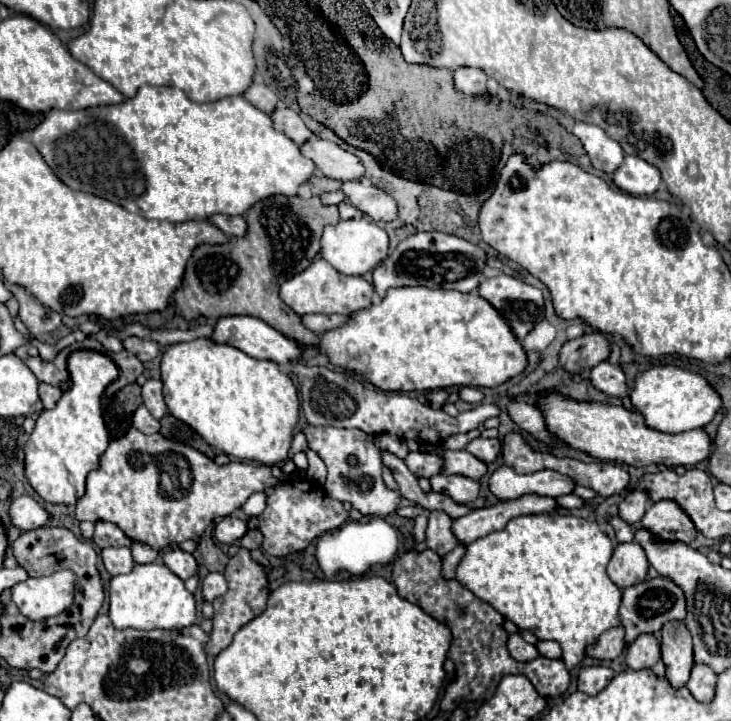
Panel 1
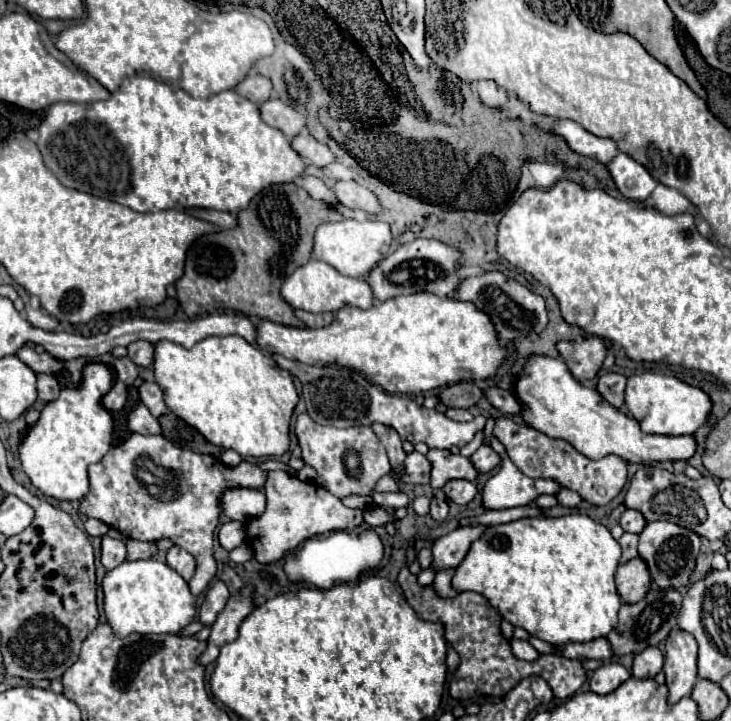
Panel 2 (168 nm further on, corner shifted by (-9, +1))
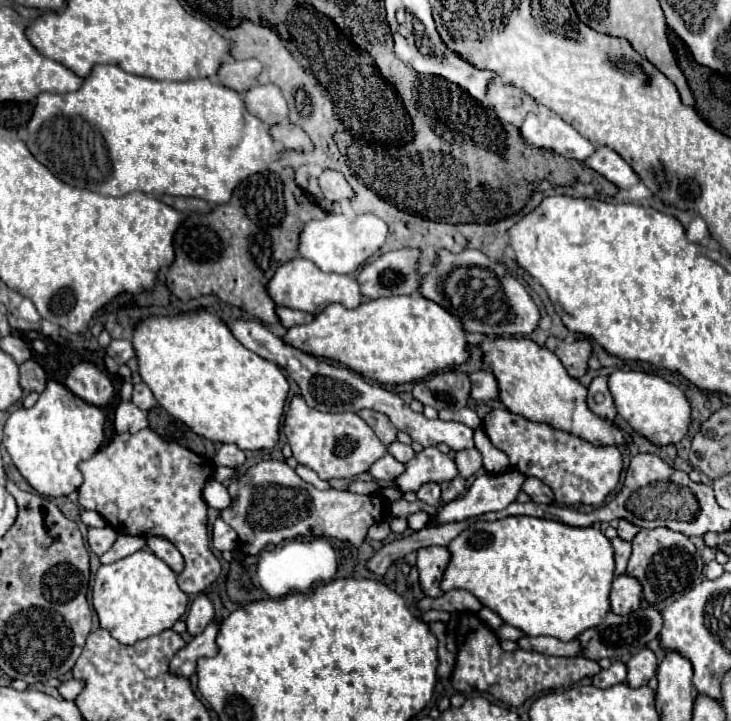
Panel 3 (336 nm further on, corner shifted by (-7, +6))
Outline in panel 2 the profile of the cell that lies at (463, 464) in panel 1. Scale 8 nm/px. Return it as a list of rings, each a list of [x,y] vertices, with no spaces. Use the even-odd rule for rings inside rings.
[[[430,449],[426,453],[426,459],[430,461],[430,485],[434,489],[442,489],[446,481],[452,479],[468,479],[474,481],[478,477],[476,467],[470,463],[470,459],[462,455],[452,455],[446,449]]]

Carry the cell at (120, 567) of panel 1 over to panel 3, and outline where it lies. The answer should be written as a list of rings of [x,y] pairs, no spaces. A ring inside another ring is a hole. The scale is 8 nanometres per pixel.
[[[104,526],[104,528],[90,528],[88,530],[88,544],[92,548],[94,554],[102,556],[104,552],[108,552],[112,548],[112,544],[116,542],[118,538],[118,532],[112,530],[110,526]]]

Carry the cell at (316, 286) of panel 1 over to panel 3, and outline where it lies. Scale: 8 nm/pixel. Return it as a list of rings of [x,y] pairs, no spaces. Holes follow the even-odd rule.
[[[294,258],[286,264],[282,264],[274,278],[268,284],[268,294],[276,302],[276,306],[288,306],[304,312],[322,312],[328,304],[344,304],[346,308],[356,308],[362,302],[360,286],[354,276],[344,276],[344,274],[334,274],[334,272],[322,272],[314,262],[308,262],[306,258]]]

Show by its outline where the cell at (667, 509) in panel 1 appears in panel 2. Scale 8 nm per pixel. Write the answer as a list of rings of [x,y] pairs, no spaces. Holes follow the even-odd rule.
[[[654,521],[644,527],[640,533],[640,543],[638,543],[638,555],[644,559],[648,565],[652,581],[660,589],[682,589],[688,585],[692,571],[696,567],[696,557],[700,553],[700,537],[694,535],[692,531],[678,527],[674,523],[666,521]]]

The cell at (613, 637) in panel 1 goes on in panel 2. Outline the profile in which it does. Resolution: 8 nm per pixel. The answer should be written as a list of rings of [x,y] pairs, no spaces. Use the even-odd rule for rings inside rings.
[[[604,637],[588,641],[588,643],[566,643],[566,645],[556,645],[554,647],[558,655],[568,657],[568,659],[602,659],[608,661],[612,657],[610,643],[606,643]]]

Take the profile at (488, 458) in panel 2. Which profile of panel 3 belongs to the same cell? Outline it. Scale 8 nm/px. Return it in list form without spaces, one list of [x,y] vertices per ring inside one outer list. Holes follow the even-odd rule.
[[[472,448],[472,450],[460,450],[454,460],[458,464],[460,476],[464,476],[464,478],[476,474],[482,468],[482,454],[476,448]]]

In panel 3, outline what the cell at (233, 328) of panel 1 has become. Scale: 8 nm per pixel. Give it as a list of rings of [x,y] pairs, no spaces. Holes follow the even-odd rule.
[[[422,294],[366,300],[354,310],[342,304],[330,304],[310,324],[288,328],[282,340],[316,358],[328,358],[328,360],[346,364],[348,368],[356,370],[364,378],[376,380],[380,384],[406,384],[406,382],[424,380],[434,372],[456,368],[468,362],[470,358],[466,330],[460,318],[456,318],[454,314],[448,314],[448,310],[444,310],[442,306],[436,306],[436,302],[428,302],[428,298],[424,298]]]

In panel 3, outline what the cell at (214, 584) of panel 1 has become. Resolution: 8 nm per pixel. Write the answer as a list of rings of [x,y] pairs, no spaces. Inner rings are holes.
[[[200,594],[192,602],[192,606],[188,610],[188,618],[186,618],[188,632],[192,636],[198,636],[206,628],[206,624],[212,620],[212,616],[214,616],[214,604],[212,604],[212,600],[206,594]]]

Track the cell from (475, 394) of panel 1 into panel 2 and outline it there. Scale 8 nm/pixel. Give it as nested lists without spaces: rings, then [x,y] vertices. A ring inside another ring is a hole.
[[[460,381],[460,383],[448,385],[446,389],[442,389],[438,397],[446,407],[468,409],[478,403],[478,399],[482,397],[482,391],[472,381]]]

